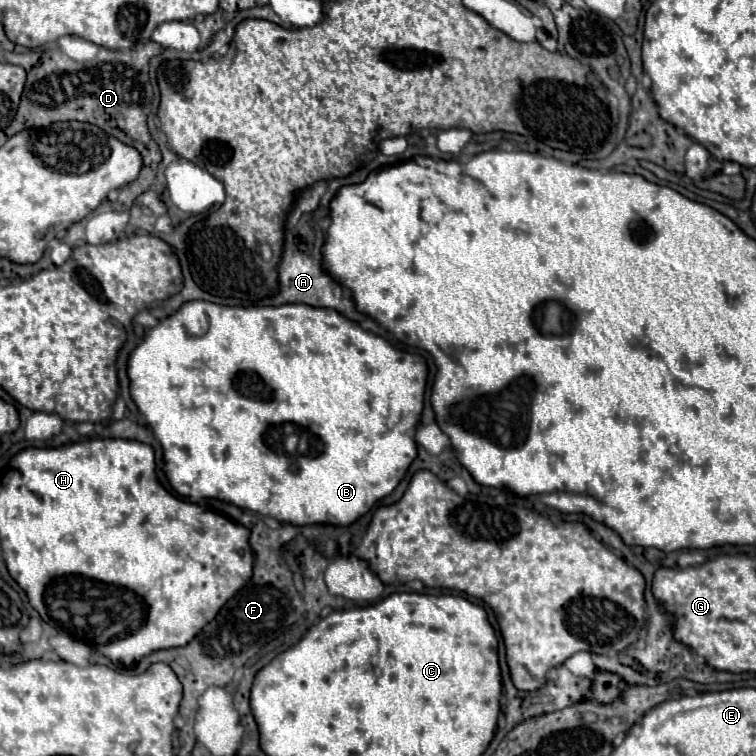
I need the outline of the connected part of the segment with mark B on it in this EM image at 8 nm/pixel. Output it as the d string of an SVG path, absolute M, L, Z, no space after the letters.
M192 300L184 304L176 314L168 316L158 326L146 332L144 342L128 358L128 376L130 394L140 414L146 418L154 436L164 448L168 480L180 496L190 500L216 498L294 526L350 526L358 518L362 518L378 500L394 492L394 488L404 480L410 464L418 456L416 428L424 410L424 392L428 380L426 360L420 354L410 354L394 348L384 338L360 328L356 322L346 320L346 316L330 308L310 308L306 304L284 304L276 308L232 308L204 300Z

